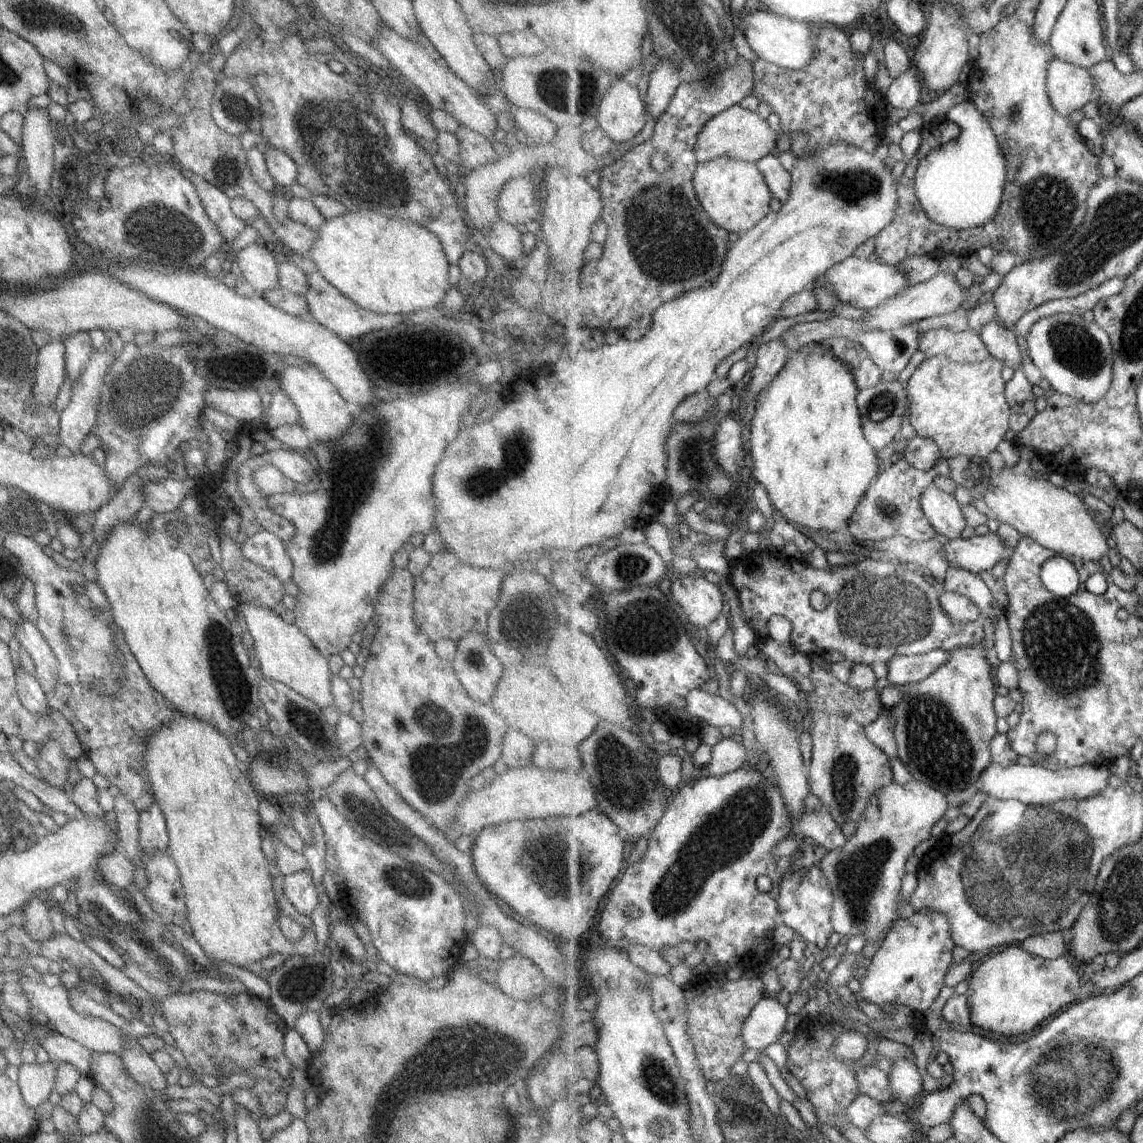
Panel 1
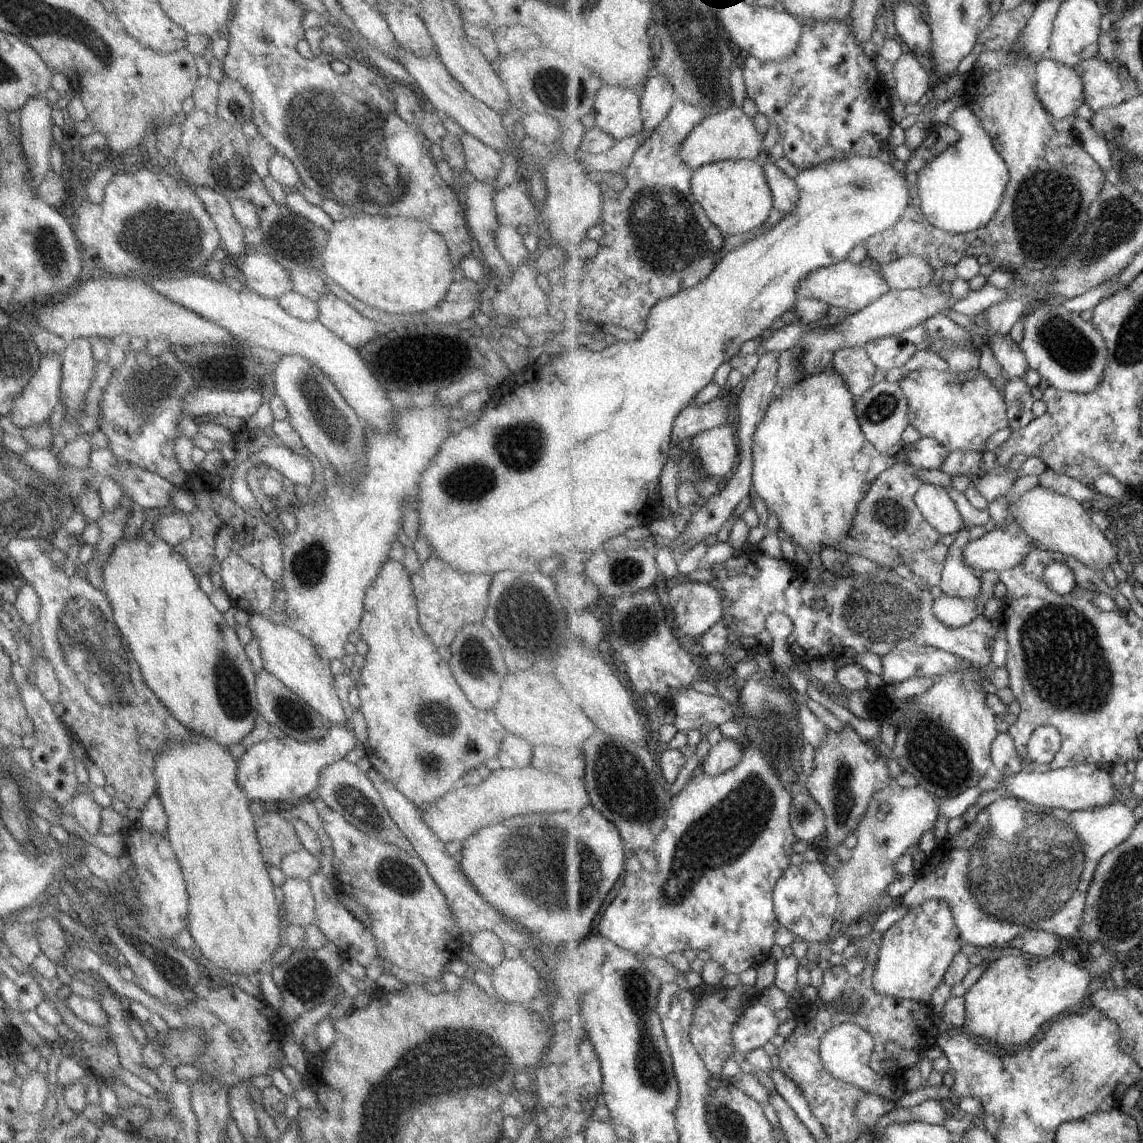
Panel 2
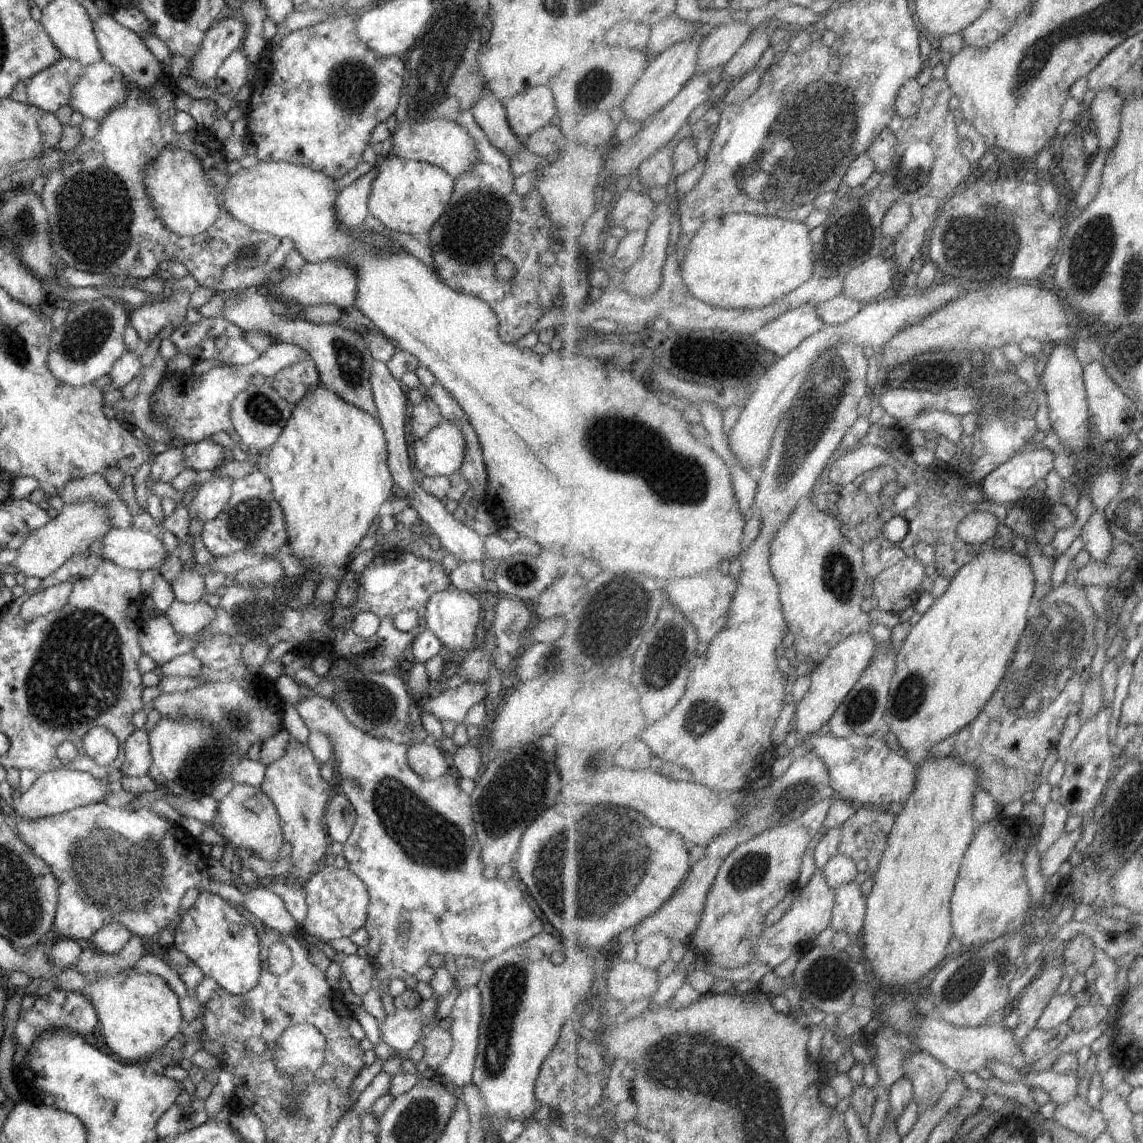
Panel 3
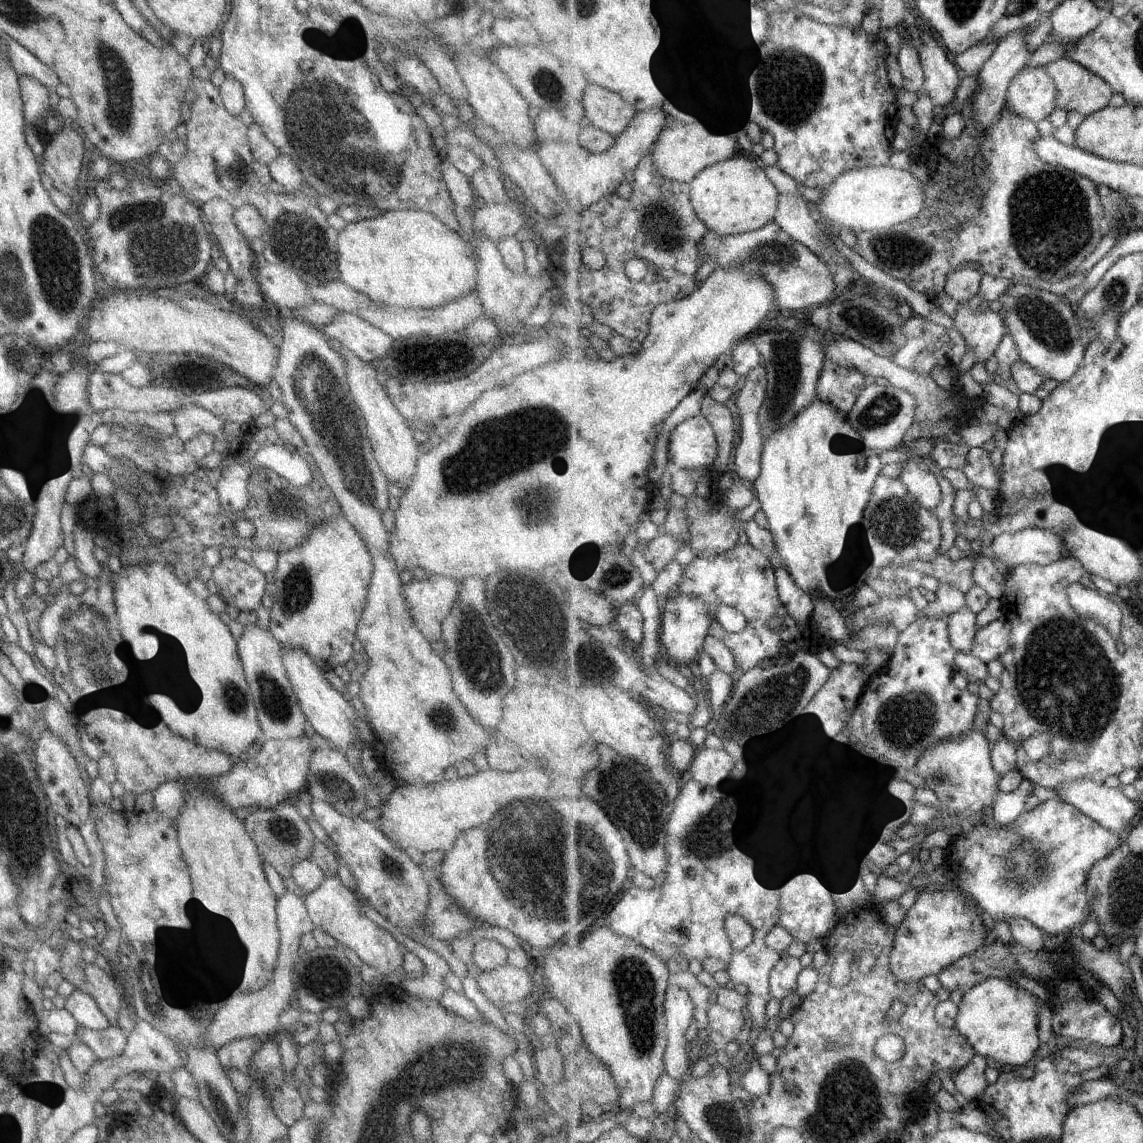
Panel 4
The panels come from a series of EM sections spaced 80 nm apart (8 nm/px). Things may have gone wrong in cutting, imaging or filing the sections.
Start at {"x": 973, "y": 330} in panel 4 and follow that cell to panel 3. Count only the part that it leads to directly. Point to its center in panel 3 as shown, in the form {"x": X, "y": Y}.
{"x": 150, "y": 320}

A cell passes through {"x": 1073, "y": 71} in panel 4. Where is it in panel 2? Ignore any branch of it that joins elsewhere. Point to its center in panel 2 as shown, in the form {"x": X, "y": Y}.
{"x": 1103, "y": 88}

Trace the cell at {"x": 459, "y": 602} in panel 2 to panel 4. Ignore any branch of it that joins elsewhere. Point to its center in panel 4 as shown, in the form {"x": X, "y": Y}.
{"x": 428, "y": 601}

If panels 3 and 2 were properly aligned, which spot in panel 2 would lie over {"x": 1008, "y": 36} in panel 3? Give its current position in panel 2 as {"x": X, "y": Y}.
{"x": 134, "y": 36}

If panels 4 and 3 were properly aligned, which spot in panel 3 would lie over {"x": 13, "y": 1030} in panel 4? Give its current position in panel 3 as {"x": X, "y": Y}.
{"x": 1129, "y": 1030}

